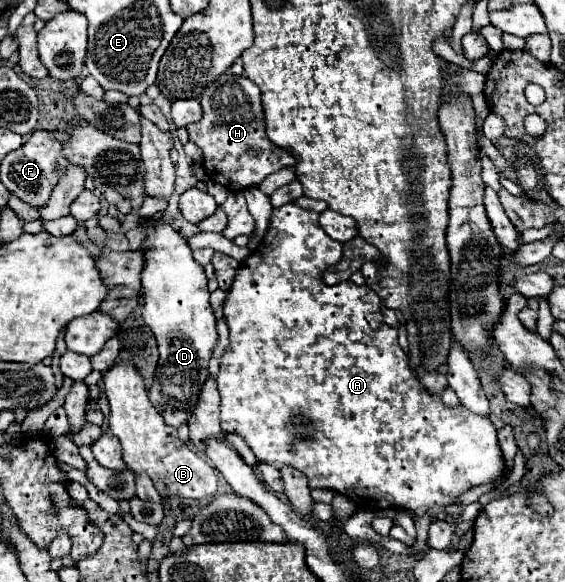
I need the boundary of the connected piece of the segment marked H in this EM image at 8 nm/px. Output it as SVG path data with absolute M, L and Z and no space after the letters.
M223 73L205 89L201 107L203 119L195 125L189 125L187 131L189 139L201 147L205 169L215 183L227 187L229 191L243 191L257 187L267 175L295 165L295 157L287 149L279 149L269 141L265 133L265 115L261 107L259 87L247 77L229 75L227 79L227 73Z

